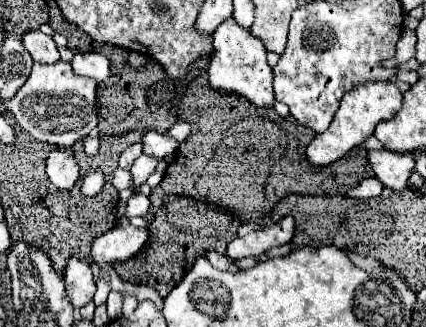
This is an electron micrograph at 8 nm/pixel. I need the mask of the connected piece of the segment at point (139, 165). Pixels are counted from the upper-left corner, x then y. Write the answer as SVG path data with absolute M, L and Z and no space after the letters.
M141 155L141 157L135 159L133 167L129 169L131 175L133 175L133 185L127 191L125 189L121 191L121 201L127 201L147 181L147 177L155 171L155 165L157 165L157 159L151 159L147 155Z

